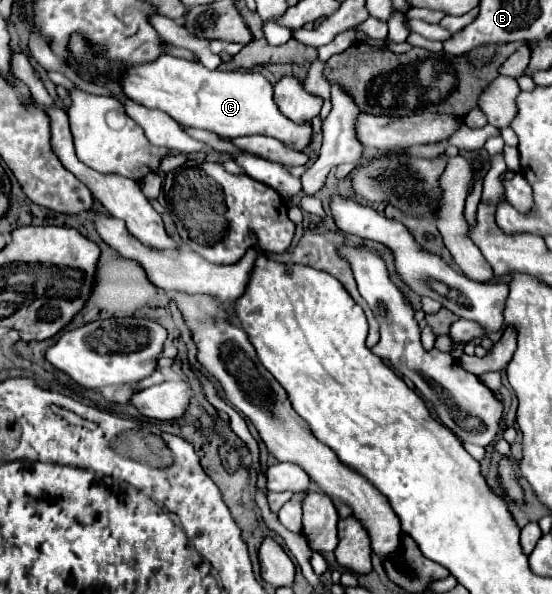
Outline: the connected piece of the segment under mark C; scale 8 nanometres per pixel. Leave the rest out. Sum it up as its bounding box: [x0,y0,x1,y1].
[120,54,312,152]

